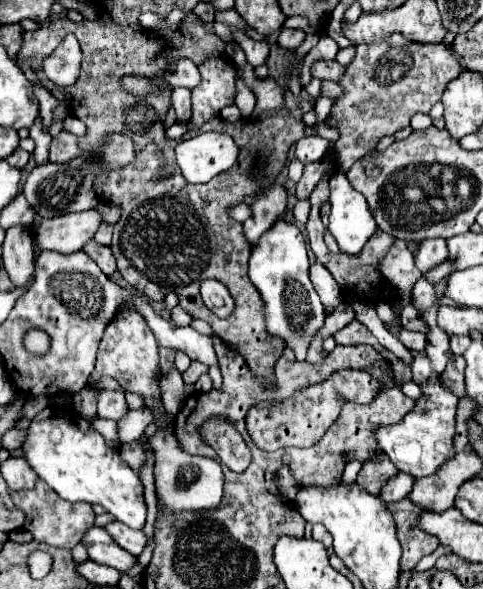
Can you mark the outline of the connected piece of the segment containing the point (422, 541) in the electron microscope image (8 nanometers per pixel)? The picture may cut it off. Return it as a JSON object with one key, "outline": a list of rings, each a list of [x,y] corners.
{"outline":[[[408,498],[392,502],[388,506],[392,508],[392,516],[396,520],[396,536],[402,546],[400,568],[402,572],[412,572],[420,562],[420,558],[426,554],[432,554],[440,544],[436,536],[418,528],[418,518],[428,508],[414,504]]]}

